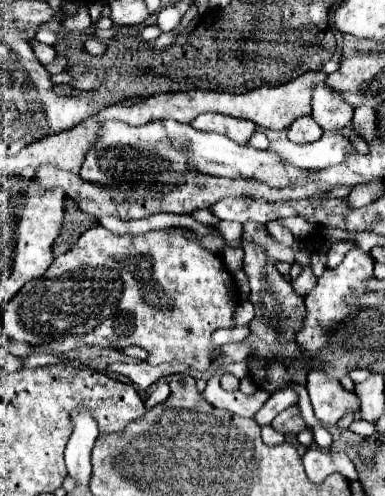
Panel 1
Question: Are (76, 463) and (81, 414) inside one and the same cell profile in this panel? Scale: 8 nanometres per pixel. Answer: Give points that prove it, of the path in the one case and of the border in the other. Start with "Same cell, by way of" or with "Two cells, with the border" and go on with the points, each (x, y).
Same cell, by way of (83, 439)

